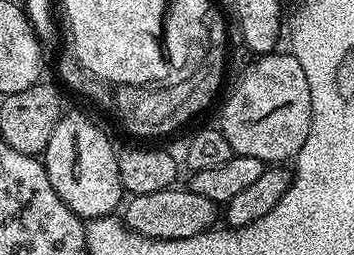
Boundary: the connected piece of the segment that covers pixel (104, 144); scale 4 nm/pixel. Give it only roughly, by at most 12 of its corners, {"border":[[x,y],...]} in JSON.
{"border":[[62,114],[43,153],[63,205],[112,215],[123,188],[112,141]]}

